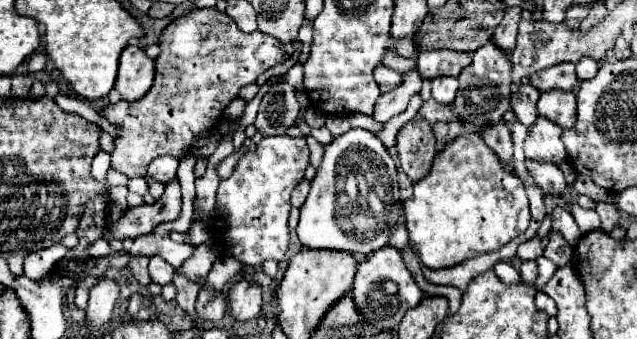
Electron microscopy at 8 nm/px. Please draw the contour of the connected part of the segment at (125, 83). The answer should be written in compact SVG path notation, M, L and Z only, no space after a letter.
M127 45L119 57L119 73L115 81L115 89L119 91L119 95L125 101L141 99L149 91L153 77L153 59L147 57L147 53L141 47Z

